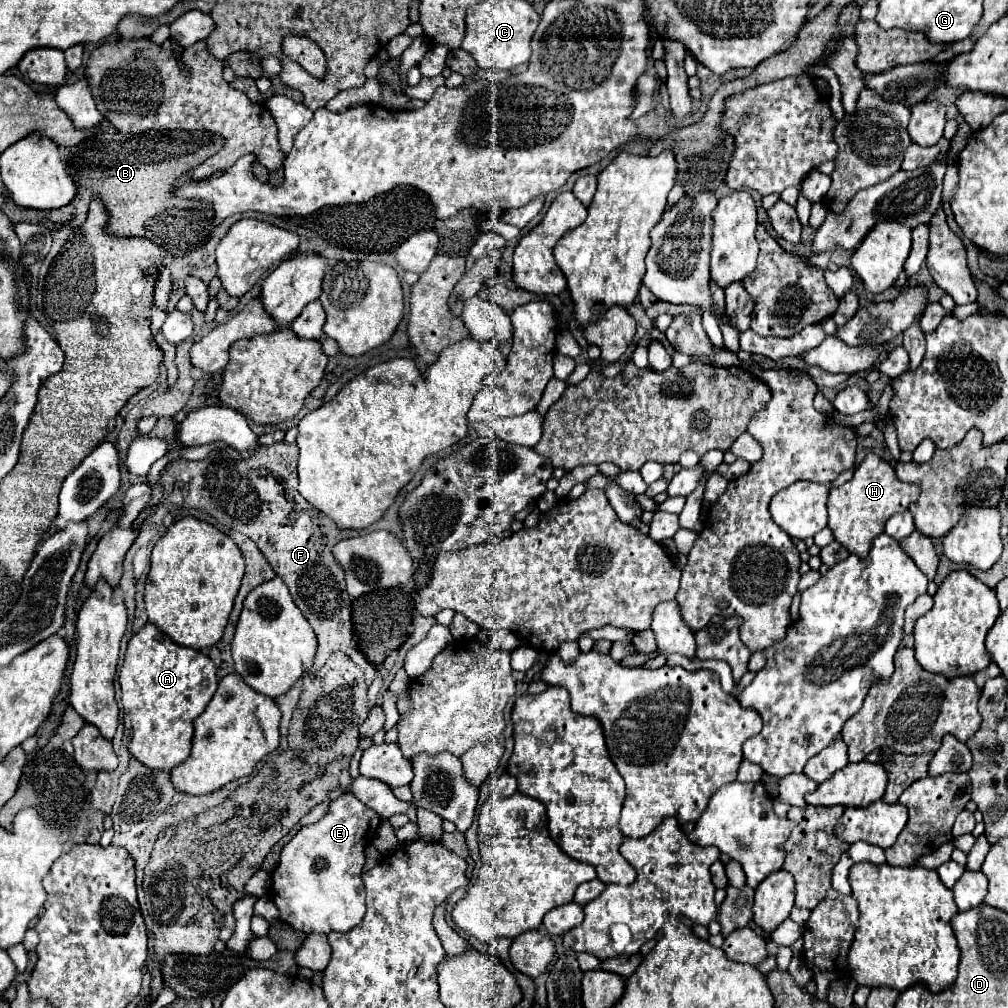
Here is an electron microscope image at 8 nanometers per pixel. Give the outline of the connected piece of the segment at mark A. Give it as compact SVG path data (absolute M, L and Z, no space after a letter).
M146 624L138 634L132 636L128 642L128 650L120 668L120 690L122 690L122 710L124 710L124 744L128 752L146 764L148 768L170 772L180 766L192 748L194 736L194 720L204 712L208 702L212 700L218 684L214 662L198 650L190 650L184 646L174 644L164 636L154 624Z

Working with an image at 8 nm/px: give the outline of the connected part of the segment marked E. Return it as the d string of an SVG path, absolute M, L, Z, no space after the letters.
M344 792L340 798L330 802L328 814L310 826L302 826L298 834L284 846L280 854L280 864L272 872L272 888L270 896L280 910L280 920L288 922L292 928L304 934L330 934L330 932L346 932L362 922L366 906L366 894L362 884L362 868L364 868L364 850L370 844L372 836L380 826L380 816L366 804L362 804L352 792Z

